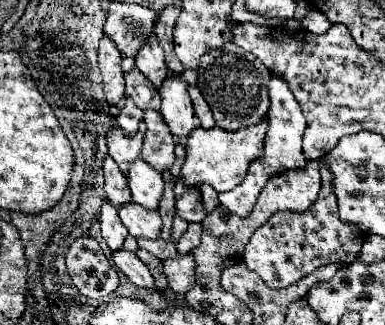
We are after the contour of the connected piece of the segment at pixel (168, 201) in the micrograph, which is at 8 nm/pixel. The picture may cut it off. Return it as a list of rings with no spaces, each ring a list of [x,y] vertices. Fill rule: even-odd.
[[[164,169],[164,181],[166,181],[166,187],[164,187],[164,195],[160,199],[160,205],[158,205],[158,211],[162,215],[162,231],[160,231],[160,237],[162,239],[170,239],[172,235],[172,219],[176,215],[176,199],[174,199],[174,183],[176,179],[172,177],[170,169]]]

